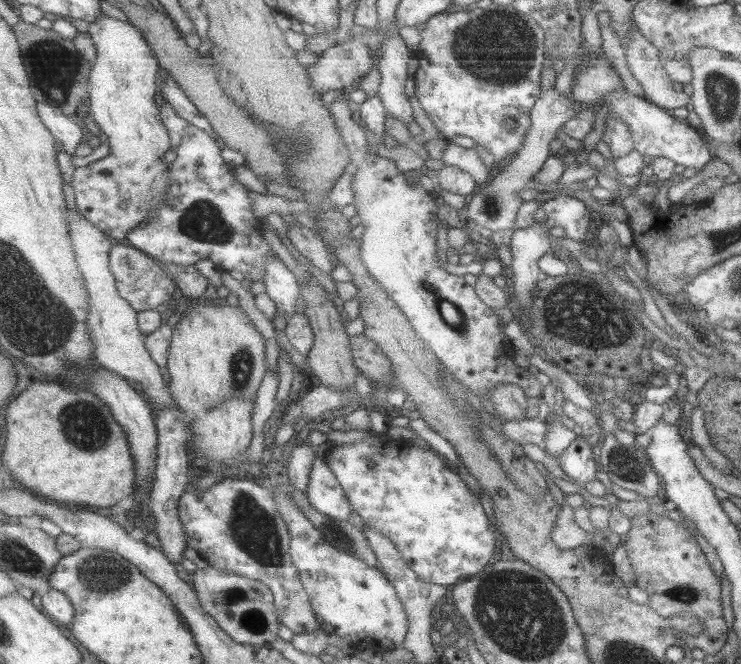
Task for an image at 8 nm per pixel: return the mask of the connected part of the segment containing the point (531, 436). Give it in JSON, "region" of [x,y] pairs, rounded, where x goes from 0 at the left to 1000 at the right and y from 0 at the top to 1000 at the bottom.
{"region":[[[725,627],[710,628],[710,631],[699,634],[677,634],[677,651],[688,663],[694,663],[702,670],[723,669],[733,672],[737,652],[740,652],[740,639]]]}

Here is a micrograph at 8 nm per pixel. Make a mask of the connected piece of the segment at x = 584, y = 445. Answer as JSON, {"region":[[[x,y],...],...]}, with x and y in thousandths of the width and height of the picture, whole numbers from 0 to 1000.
{"region":[[[780,657],[753,690],[761,711],[776,727],[787,729],[804,721],[804,693],[794,661]]]}

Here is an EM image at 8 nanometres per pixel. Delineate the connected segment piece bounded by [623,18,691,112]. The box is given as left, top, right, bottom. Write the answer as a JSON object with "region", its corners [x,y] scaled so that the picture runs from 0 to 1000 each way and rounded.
{"region":[[[849,30],[849,48],[846,48],[846,63],[841,66],[845,93],[853,114],[864,125],[869,134],[869,149],[879,157],[885,157],[897,167],[907,169],[908,164],[926,161],[933,154],[933,146],[922,137],[910,136],[910,123],[897,108],[896,95],[889,90],[891,75],[885,74],[858,41],[856,30]]]}

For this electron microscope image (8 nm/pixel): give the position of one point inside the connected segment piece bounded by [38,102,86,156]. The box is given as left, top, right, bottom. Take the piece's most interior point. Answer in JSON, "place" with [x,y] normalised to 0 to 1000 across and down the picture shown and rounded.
{"place":[90,196]}

